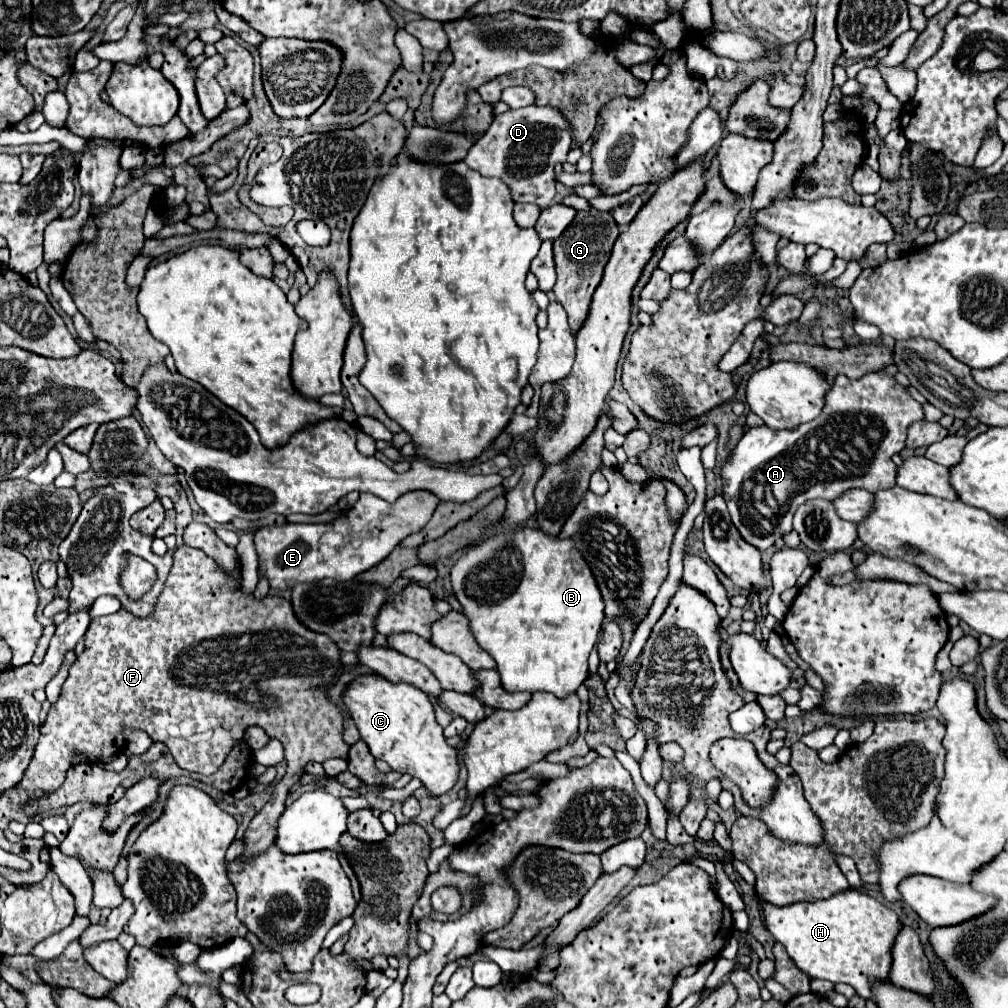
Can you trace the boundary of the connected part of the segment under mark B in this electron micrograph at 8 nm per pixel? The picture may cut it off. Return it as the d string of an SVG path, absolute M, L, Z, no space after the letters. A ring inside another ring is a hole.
M519 526L517 530L505 530L505 532L493 534L493 536L485 538L481 544L473 546L469 552L465 552L455 562L455 566L451 568L451 582L453 582L455 598L461 602L461 606L465 608L465 616L471 622L471 630L473 630L473 636L477 638L477 644L497 662L497 672L501 676L501 682L503 682L505 690L509 690L509 692L547 690L547 692L563 698L569 692L575 692L585 682L585 678L589 676L587 658L589 658L589 652L591 652L591 648L593 648L593 644L597 640L597 634L599 634L601 626L603 626L603 618L605 618L603 608L605 606L603 606L603 598L601 598L599 586L597 586L597 582L593 578L593 572L591 572L589 564L585 562L581 552L577 552L577 548L575 548L575 540L551 536L551 534L545 534L543 530L531 528L531 526Z

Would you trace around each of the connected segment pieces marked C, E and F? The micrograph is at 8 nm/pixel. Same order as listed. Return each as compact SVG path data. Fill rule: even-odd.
M359 676L345 692L345 704L377 760L387 762L393 770L419 778L429 792L437 798L447 794L459 778L457 750L445 742L443 728L435 720L431 700L421 690L407 684L391 684L381 676Z
M409 492L399 496L393 504L385 502L375 494L361 494L353 508L347 510L343 518L329 524L283 524L283 526L263 526L255 532L255 546L259 556L259 574L267 576L273 590L291 590L293 584L333 578L349 580L361 572L373 568L389 552L399 546L409 534L419 532L433 516L439 498L431 492ZM335 530L343 534L345 542L337 548L321 544L319 538Z
M183 544L173 552L173 566L149 616L137 618L121 608L111 616L93 618L85 634L85 650L69 668L61 696L41 724L35 756L17 788L29 790L31 794L33 790L57 790L71 768L73 752L85 752L89 758L109 758L123 750L125 740L121 730L125 726L147 732L153 742L163 742L183 770L211 776L225 762L231 748L243 740L245 730L259 726L269 738L283 744L287 774L275 784L271 800L251 820L245 832L243 858L251 858L273 844L277 820L285 812L287 794L305 774L305 766L309 762L341 758L349 752L349 746L343 742L341 708L321 690L337 676L341 668L339 654L341 650L329 636L309 632L309 628L295 618L285 598L267 594L257 600L253 594L243 594L241 580L229 576L205 552Z

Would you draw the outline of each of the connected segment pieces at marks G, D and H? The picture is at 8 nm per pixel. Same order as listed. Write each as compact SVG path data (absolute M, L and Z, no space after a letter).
M575 194L565 196L561 200L561 204L569 206L573 210L581 210L581 212L577 212L577 216L569 224L569 228L565 228L565 232L553 242L553 260L555 260L555 268L557 268L557 284L555 284L553 292L569 316L571 330L577 332L581 328L581 324L585 322L593 292L595 292L597 284L601 282L603 268L605 268L605 264L611 256L611 248L619 236L619 226L613 220L611 212L599 212L593 208L583 210L589 206L589 202Z
M525 106L519 110L509 110L505 114L495 116L489 130L475 142L475 146L469 150L465 164L471 170L477 170L481 176L493 178L497 176L503 184L509 186L513 202L531 202L541 208L549 208L555 198L555 164L563 164L567 154L571 150L571 126L569 122L553 108L541 108L541 106Z
M845 890L841 894L835 894L827 900L817 900L817 902L797 902L791 906L773 906L765 904L765 922L767 930L773 934L777 942L785 946L793 962L797 964L799 970L803 970L809 978L823 978L833 984L845 982L855 988L855 992L863 1000L873 998L873 984L875 982L887 982L889 980L889 970L891 970L891 946L901 932L901 922L899 916L887 908L885 904L877 902L875 898L857 892L857 890Z

